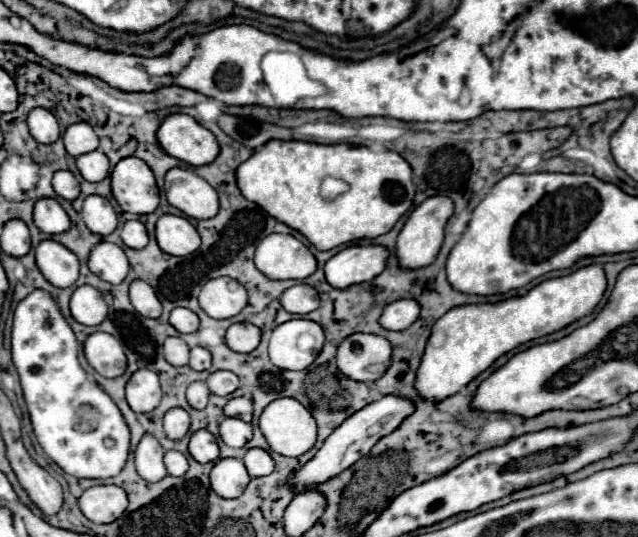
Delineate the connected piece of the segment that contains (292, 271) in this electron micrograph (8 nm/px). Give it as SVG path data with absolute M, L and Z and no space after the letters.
M269 234L255 250L255 266L271 280L303 280L317 268L317 260L311 250L293 236Z

